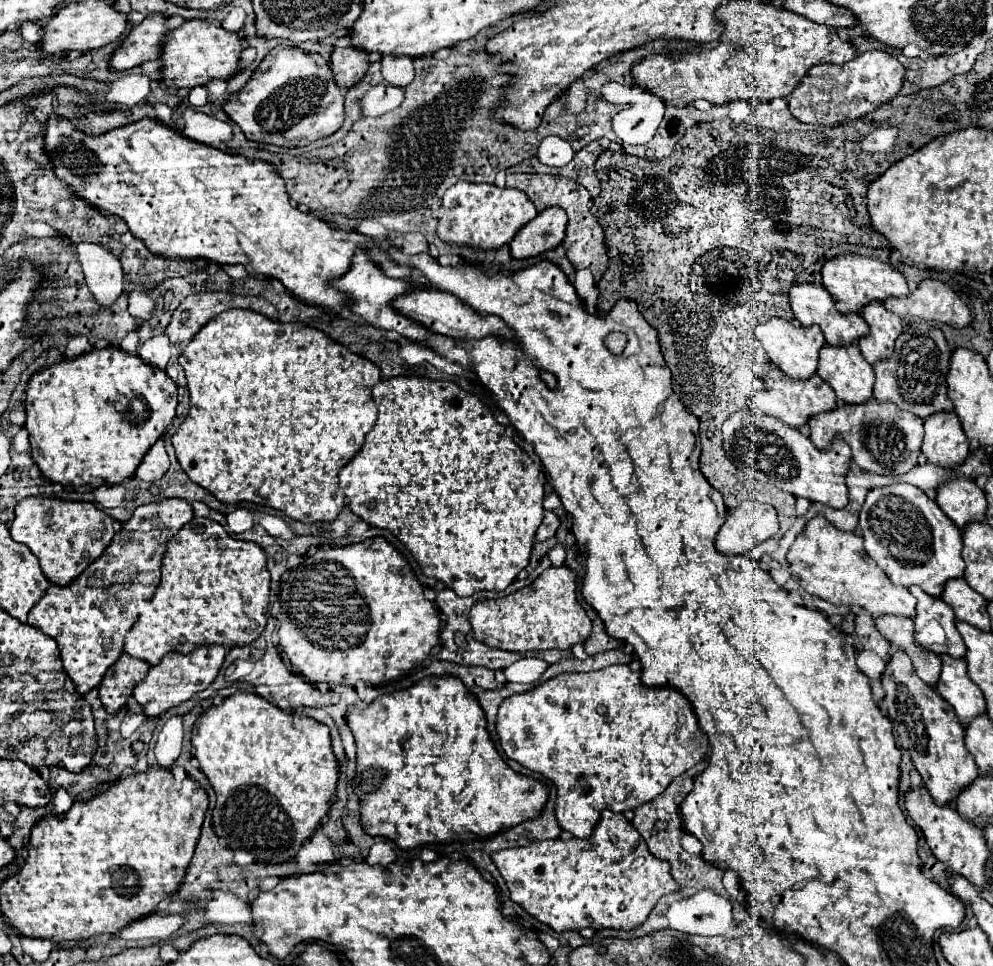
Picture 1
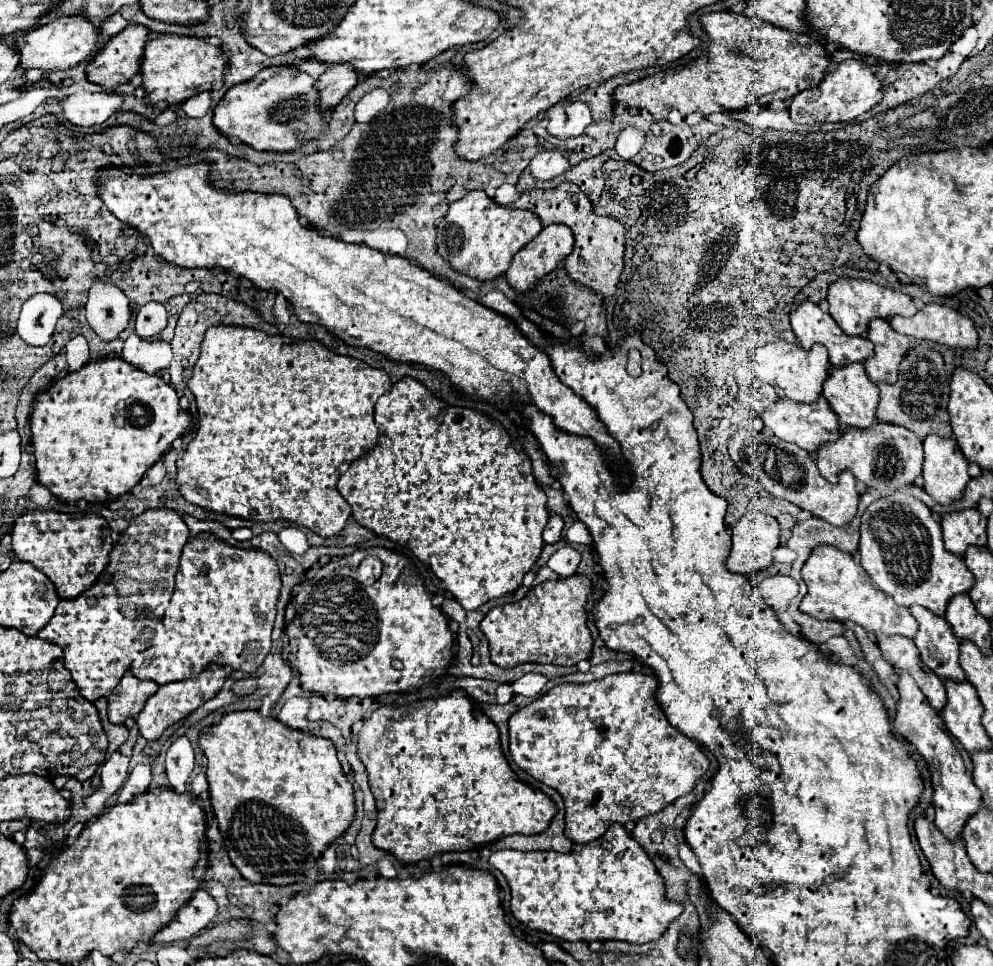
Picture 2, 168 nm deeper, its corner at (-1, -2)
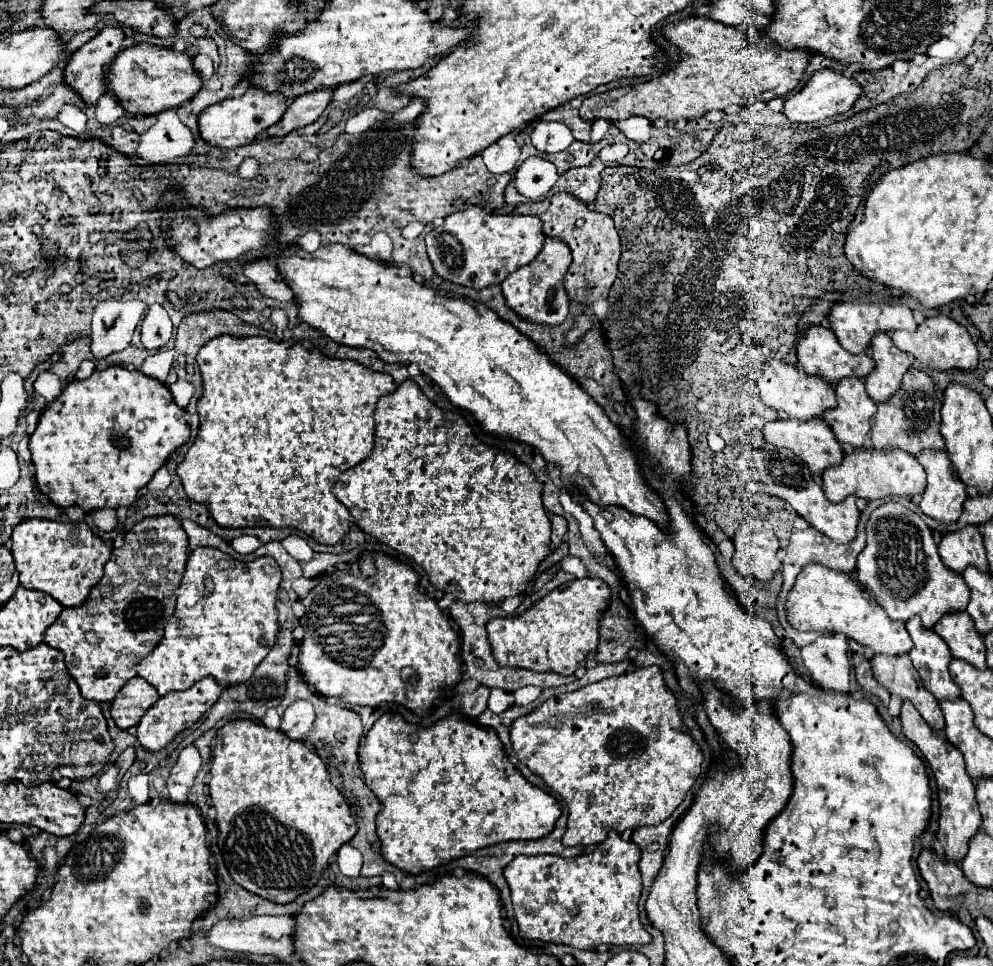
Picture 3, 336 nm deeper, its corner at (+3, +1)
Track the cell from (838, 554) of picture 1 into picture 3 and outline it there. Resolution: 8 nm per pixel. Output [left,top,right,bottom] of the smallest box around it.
[787,564,911,654]

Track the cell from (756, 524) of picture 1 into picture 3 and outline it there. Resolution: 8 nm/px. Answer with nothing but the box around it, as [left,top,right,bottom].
[731,520,779,582]

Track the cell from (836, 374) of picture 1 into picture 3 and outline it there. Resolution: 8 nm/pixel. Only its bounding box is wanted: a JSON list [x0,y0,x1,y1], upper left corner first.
[823,376,877,448]

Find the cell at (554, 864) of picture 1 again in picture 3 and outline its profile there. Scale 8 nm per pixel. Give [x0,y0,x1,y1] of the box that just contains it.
[503,830,651,950]

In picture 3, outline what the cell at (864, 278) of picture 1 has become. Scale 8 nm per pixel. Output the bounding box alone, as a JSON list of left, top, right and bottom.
[829,300,917,354]

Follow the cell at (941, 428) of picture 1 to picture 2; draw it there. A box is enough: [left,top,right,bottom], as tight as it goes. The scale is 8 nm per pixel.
[923,435,971,505]

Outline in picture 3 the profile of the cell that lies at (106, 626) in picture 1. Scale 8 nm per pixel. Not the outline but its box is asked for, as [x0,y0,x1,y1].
[45,514,187,702]

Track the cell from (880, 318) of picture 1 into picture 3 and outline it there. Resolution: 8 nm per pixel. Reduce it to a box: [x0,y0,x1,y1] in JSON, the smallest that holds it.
[865,332,911,402]

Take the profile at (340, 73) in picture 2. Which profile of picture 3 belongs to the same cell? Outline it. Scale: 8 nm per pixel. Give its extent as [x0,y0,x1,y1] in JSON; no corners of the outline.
[267,88,333,138]

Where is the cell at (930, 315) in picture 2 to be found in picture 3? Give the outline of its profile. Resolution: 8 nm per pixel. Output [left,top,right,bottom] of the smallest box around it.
[891,314,977,370]

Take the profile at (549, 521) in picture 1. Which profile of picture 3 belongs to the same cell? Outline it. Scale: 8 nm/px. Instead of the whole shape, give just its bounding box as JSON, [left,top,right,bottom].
[551,514,567,548]

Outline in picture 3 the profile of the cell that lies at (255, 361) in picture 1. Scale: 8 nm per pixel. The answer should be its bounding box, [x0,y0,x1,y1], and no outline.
[177,334,395,544]

